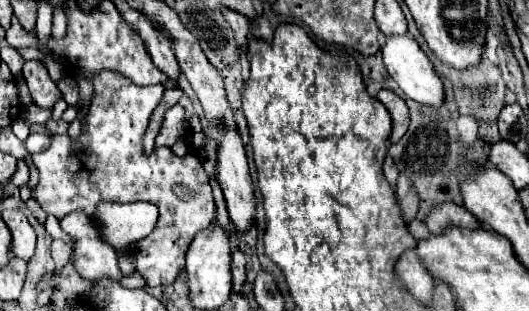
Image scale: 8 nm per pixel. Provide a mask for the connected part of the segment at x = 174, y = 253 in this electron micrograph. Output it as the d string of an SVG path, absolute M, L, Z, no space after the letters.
M101 72L93 80L95 92L91 98L91 106L87 110L87 122L81 130L81 134L71 140L69 134L55 134L51 140L49 150L41 154L33 154L33 164L39 172L39 184L33 190L35 200L39 206L57 216L59 220L71 212L85 212L89 218L95 218L99 202L153 202L159 208L159 220L155 230L125 250L127 258L131 258L135 270L145 278L147 286L165 286L171 284L177 274L185 266L185 252L195 238L197 232L209 228L215 220L215 202L209 186L209 176L205 174L201 162L193 158L193 154L187 154L183 158L175 156L169 148L155 146L151 154L145 154L143 150L143 136L151 118L151 112L163 98L163 84L153 86L135 86L127 78L121 78L113 72Z

